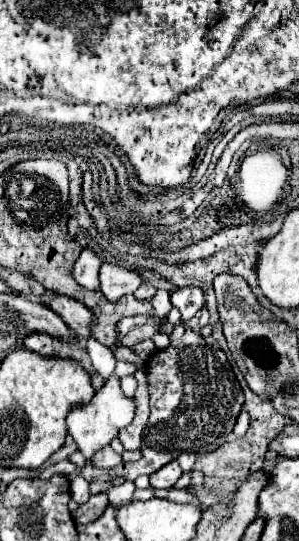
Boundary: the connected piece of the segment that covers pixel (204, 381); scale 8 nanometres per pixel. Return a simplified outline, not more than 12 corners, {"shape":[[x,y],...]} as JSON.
{"shape":[[183,322],[147,362],[141,460],[79,470],[91,494],[227,440],[245,396],[225,352]]}

